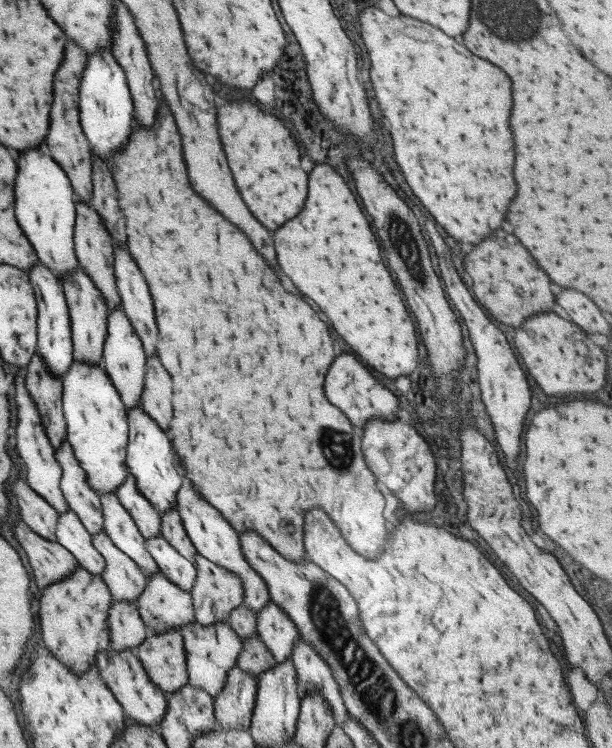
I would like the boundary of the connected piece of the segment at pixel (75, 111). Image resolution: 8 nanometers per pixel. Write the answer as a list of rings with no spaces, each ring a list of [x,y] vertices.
[[[68,37],[64,62],[54,78],[54,106],[50,112],[50,132],[46,152],[65,170],[74,189],[76,200],[89,202],[93,191],[93,154],[79,118],[79,84],[87,63],[87,52]]]

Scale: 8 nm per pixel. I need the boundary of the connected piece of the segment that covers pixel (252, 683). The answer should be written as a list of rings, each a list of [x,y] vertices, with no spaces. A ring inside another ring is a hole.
[[[235,666],[229,670],[221,693],[214,698],[215,719],[224,730],[247,730],[256,704],[258,681]]]

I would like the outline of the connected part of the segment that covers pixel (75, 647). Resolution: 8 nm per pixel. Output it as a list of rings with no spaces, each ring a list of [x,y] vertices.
[[[77,563],[77,570],[42,590],[40,622],[44,646],[69,670],[84,674],[95,664],[96,654],[111,646],[108,611],[113,601],[102,576],[94,576]]]

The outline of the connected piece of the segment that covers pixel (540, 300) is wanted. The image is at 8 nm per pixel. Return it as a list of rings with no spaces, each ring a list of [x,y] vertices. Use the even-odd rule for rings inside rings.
[[[496,230],[490,238],[484,238],[480,244],[464,258],[464,268],[472,278],[472,292],[492,316],[510,326],[520,326],[528,316],[538,312],[548,312],[554,306],[554,294],[550,290],[550,278],[544,270],[538,268],[536,260],[528,250],[518,242],[514,234]]]

